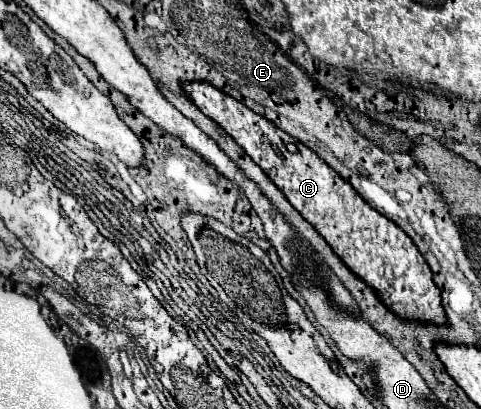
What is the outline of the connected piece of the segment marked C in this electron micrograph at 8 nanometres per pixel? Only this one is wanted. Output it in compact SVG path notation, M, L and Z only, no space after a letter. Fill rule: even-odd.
M186 83L186 95L190 95L196 107L216 121L252 157L274 185L280 187L292 207L326 239L326 243L330 243L354 275L374 287L376 295L394 311L394 315L418 319L418 323L448 325L440 289L414 241L394 221L372 209L354 187L328 167L310 147L208 83Z

